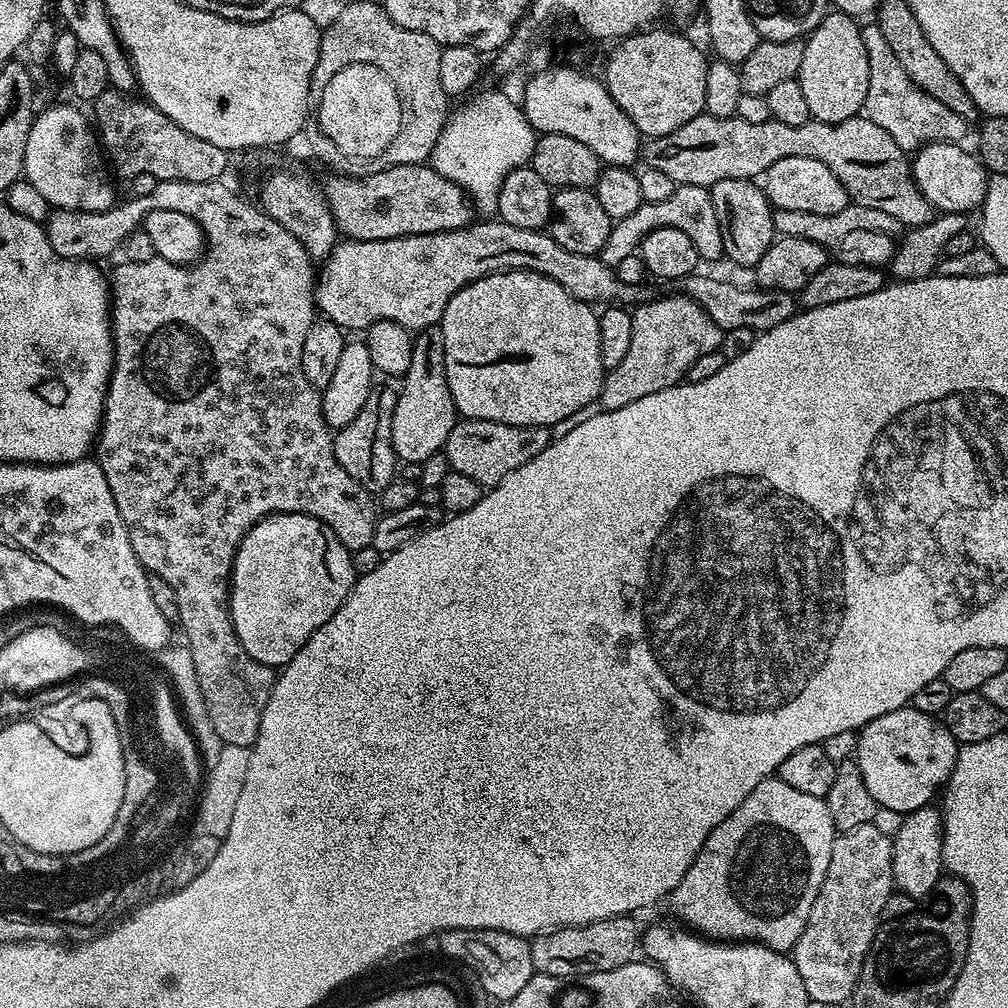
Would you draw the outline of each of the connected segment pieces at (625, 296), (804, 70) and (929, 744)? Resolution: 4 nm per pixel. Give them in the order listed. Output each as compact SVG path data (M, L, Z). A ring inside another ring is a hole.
M484 218L479 222L473 222L467 228L455 228L453 232L431 232L430 234L418 234L417 236L400 236L398 238L390 238L389 240L349 240L341 239L336 247L332 249L332 253L322 261L318 268L318 275L314 280L314 304L317 309L322 311L323 319L333 320L338 327L351 330L351 328L361 328L367 330L373 324L377 324L379 320L389 320L390 322L398 322L403 328L409 330L423 330L439 325L446 302L450 302L450 298L454 298L454 294L458 294L458 290L462 290L466 285L481 280L487 276L493 276L495 272L537 272L546 278L550 278L554 282L558 282L570 294L574 294L574 298L579 300L587 300L589 302L597 302L596 300L608 300L604 302L615 302L620 306L635 306L645 303L653 299L654 292L648 289L644 284L627 284L622 282L616 276L613 269L608 268L600 260L599 256L587 256L586 254L574 254L570 250L566 250L562 246L558 246L558 242L554 242L554 238L544 230L535 232L534 230L522 230L518 226L510 226L506 221L499 218Z
M832 10L804 40L798 79L813 120L837 124L846 122L851 116L861 115L870 82L870 66L866 58L866 46L862 46L860 29L861 25L853 17Z
M905 706L890 714L882 714L859 729L854 759L862 770L862 778L866 778L866 790L870 790L877 805L881 809L889 808L892 812L907 814L933 803L932 795L936 791L937 795L948 783L956 765L957 751L958 743L943 722L935 716L927 716L916 708Z

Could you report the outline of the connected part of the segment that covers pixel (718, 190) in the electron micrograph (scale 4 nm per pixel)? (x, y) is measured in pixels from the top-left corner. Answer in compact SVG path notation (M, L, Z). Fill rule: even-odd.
M726 178L712 185L710 191L714 210L718 210L718 222L722 226L724 256L732 259L736 264L755 266L762 258L762 254L766 254L774 239L772 227L774 209L768 203L763 187L752 180Z

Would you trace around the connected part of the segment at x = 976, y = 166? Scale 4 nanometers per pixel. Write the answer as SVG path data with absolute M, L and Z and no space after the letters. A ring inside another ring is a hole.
M959 143L925 144L911 157L912 177L918 190L941 213L971 213L984 202L988 189L989 173L975 155L960 148Z

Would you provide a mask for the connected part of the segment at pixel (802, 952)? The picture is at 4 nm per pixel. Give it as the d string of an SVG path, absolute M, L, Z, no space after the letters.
M875 823L863 824L862 826L854 826L854 830L846 830L837 835L836 841L834 842L834 850L830 850L830 866L826 870L824 881L818 890L818 898L814 898L814 906L810 906L810 918L806 918L806 926L802 930L802 934L796 943L794 949L796 969L798 970L798 974L802 974L802 986L806 986L806 994L809 1000L813 1000L814 1002L830 1002L840 1006L843 1005L843 1000L844 1003L851 1001L852 991L860 977L864 959L872 945L876 928L880 924L882 910L887 906L894 895L894 885L892 883L892 836L876 827L877 825Z

